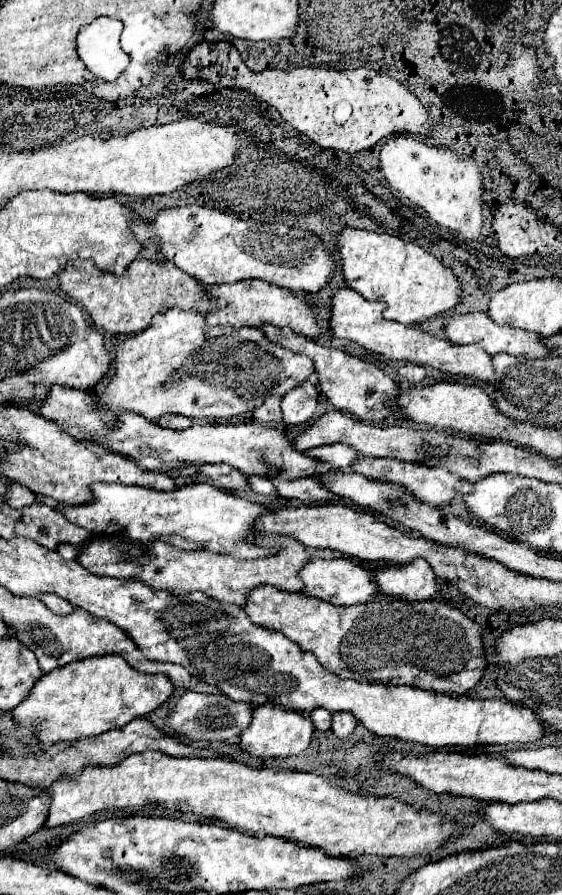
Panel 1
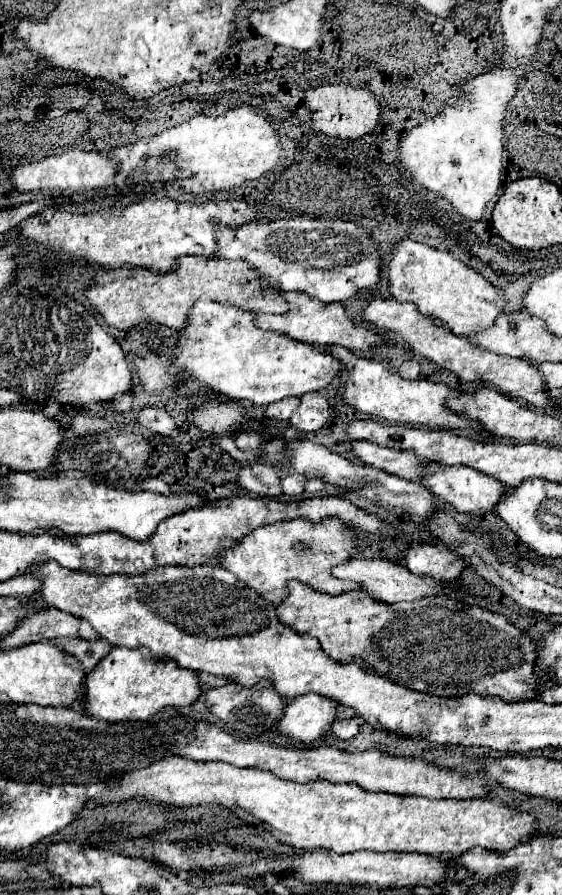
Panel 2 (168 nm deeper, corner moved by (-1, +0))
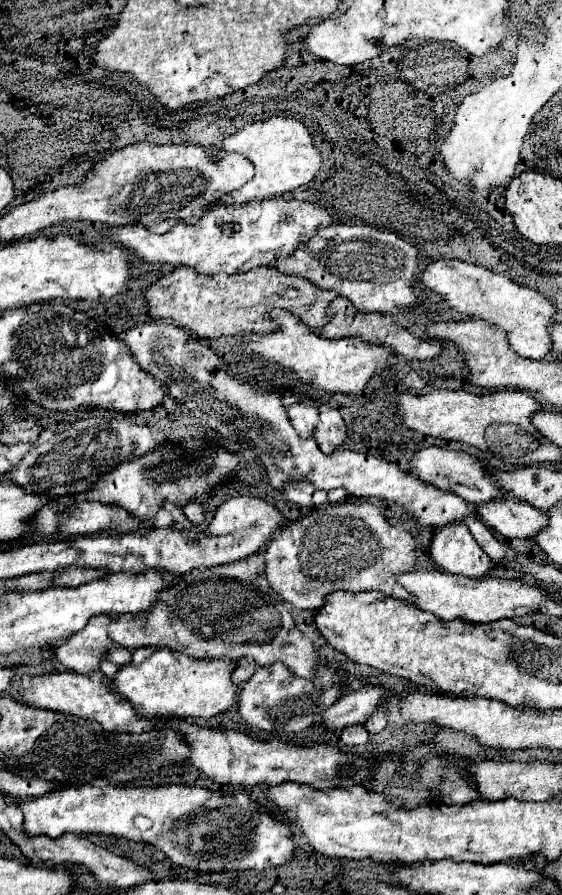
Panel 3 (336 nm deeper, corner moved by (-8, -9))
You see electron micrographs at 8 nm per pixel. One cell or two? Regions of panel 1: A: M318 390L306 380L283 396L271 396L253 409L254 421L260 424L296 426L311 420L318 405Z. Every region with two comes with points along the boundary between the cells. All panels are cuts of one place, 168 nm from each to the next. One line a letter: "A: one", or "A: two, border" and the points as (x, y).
A: two, border (282, 396), (279, 406), (283, 424)

